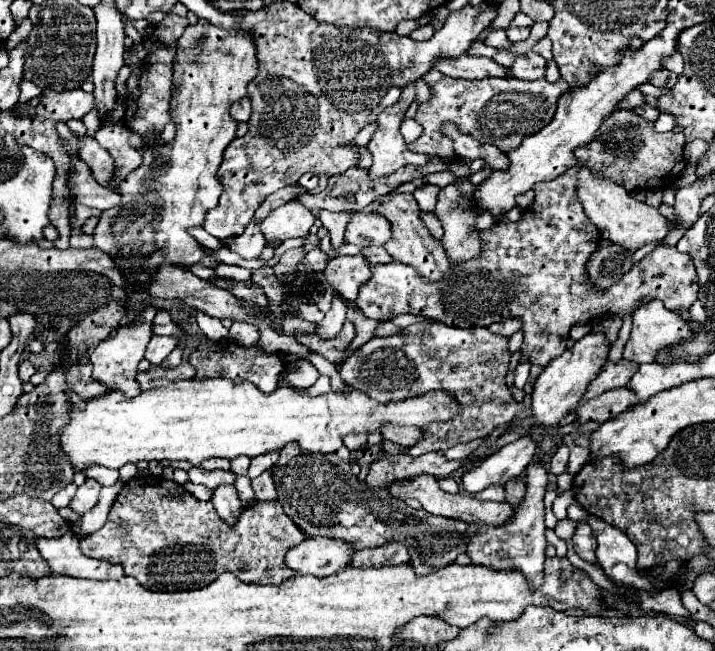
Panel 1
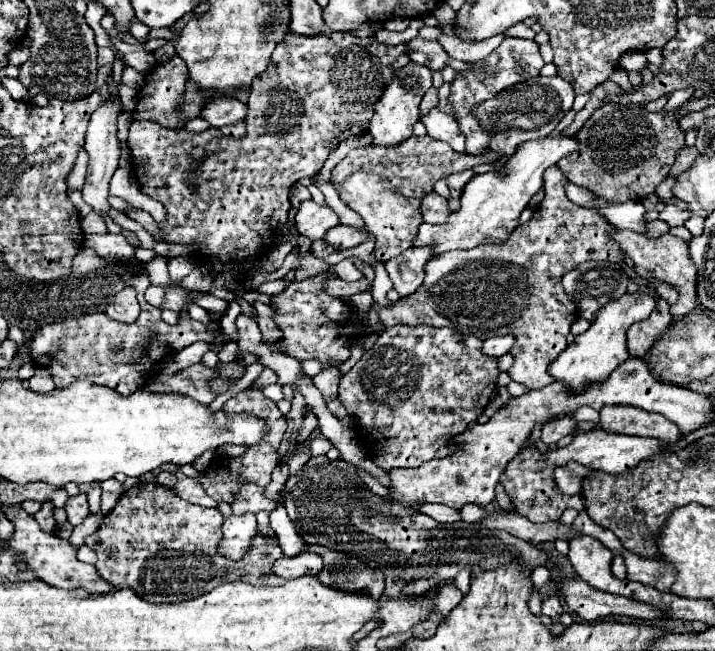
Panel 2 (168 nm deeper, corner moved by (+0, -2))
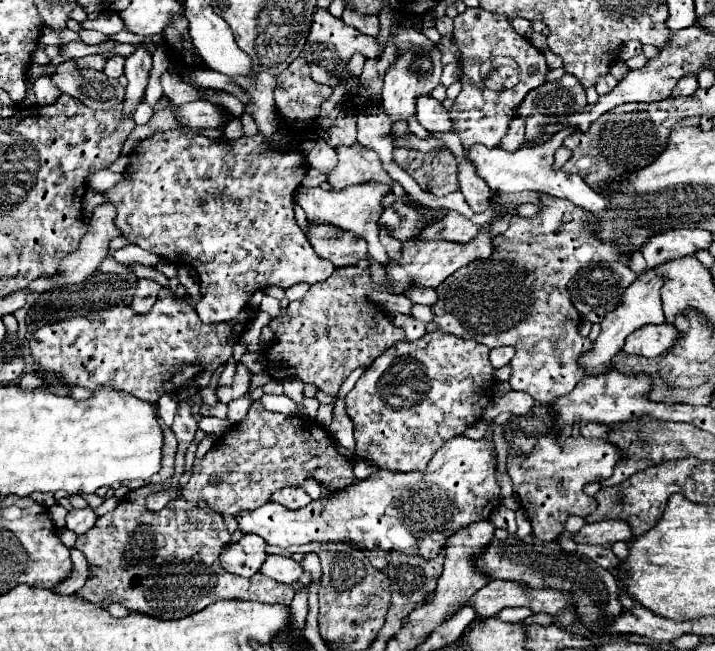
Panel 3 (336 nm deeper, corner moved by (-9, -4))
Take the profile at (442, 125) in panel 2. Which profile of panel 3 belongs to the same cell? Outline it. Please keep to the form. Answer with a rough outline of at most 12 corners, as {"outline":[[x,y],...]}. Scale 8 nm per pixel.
{"outline":[[432,96],[416,100],[416,118],[428,132],[452,130],[448,110]]}

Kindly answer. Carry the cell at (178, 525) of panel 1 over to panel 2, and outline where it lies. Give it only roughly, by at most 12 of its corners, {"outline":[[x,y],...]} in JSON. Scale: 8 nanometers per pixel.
{"outline":[[155,482],[85,538],[97,572],[149,602],[223,582],[281,586],[275,536],[237,562],[223,516]]}

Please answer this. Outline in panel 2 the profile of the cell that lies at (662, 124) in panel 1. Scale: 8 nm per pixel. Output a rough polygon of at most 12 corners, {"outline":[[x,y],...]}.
{"outline":[[693,88],[677,90],[669,96],[663,112],[681,108],[691,96]]}

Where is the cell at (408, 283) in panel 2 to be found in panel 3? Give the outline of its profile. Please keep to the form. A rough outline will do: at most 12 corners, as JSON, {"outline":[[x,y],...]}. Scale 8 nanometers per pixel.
{"outline":[[408,288],[406,296],[416,304],[436,304],[430,288]]}

